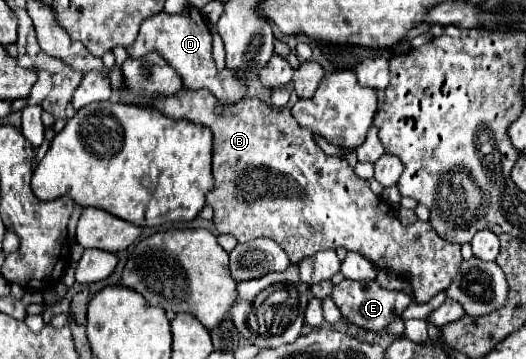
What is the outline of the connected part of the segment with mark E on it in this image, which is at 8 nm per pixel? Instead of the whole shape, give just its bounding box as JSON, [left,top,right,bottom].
[331,280,411,332]

